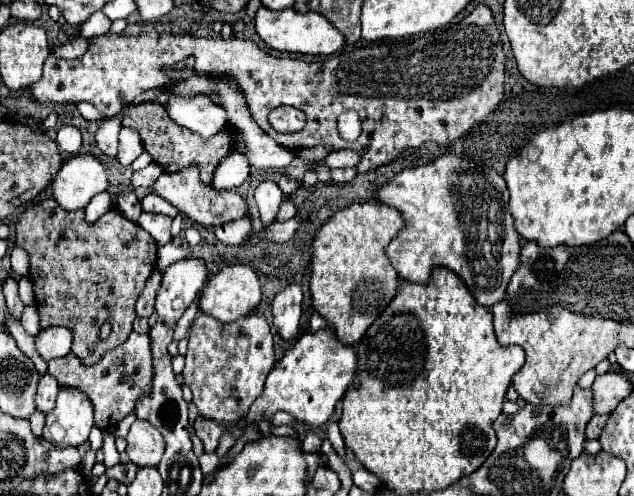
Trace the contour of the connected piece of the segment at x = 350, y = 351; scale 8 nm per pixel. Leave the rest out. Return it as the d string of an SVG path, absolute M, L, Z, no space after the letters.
M323 329L317 333L301 335L295 341L295 345L289 351L285 351L283 359L271 369L261 397L255 399L249 413L241 421L231 423L231 425L219 425L213 419L205 419L205 417L195 419L193 427L195 427L197 437L203 441L205 453L215 453L223 433L229 433L237 427L245 429L247 425L253 425L259 421L269 421L279 411L287 411L293 417L297 415L297 419L305 419L305 423L309 423L313 427L327 423L327 419L331 417L331 413L335 409L335 403L343 397L343 393L347 391L349 385L357 383L357 373L355 373L357 365L355 363L357 363L355 349L339 343L337 337L333 335L333 331Z

